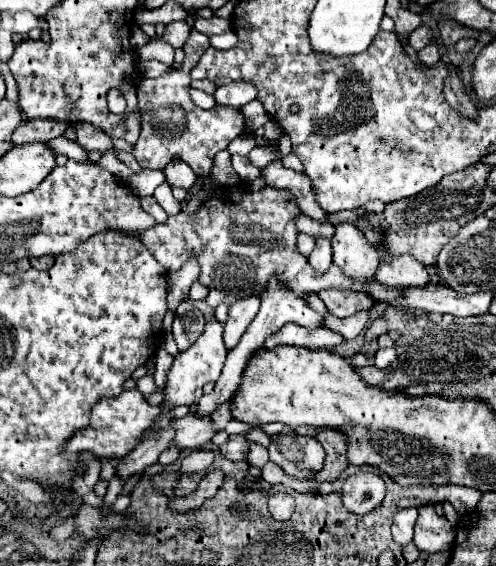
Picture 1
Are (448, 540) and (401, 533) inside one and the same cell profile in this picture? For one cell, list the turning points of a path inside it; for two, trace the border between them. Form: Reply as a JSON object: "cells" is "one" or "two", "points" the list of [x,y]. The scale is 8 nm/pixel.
{"cells":"two","points":[[412,542],[413,531],[415,529],[415,523],[419,514],[419,507]]}

